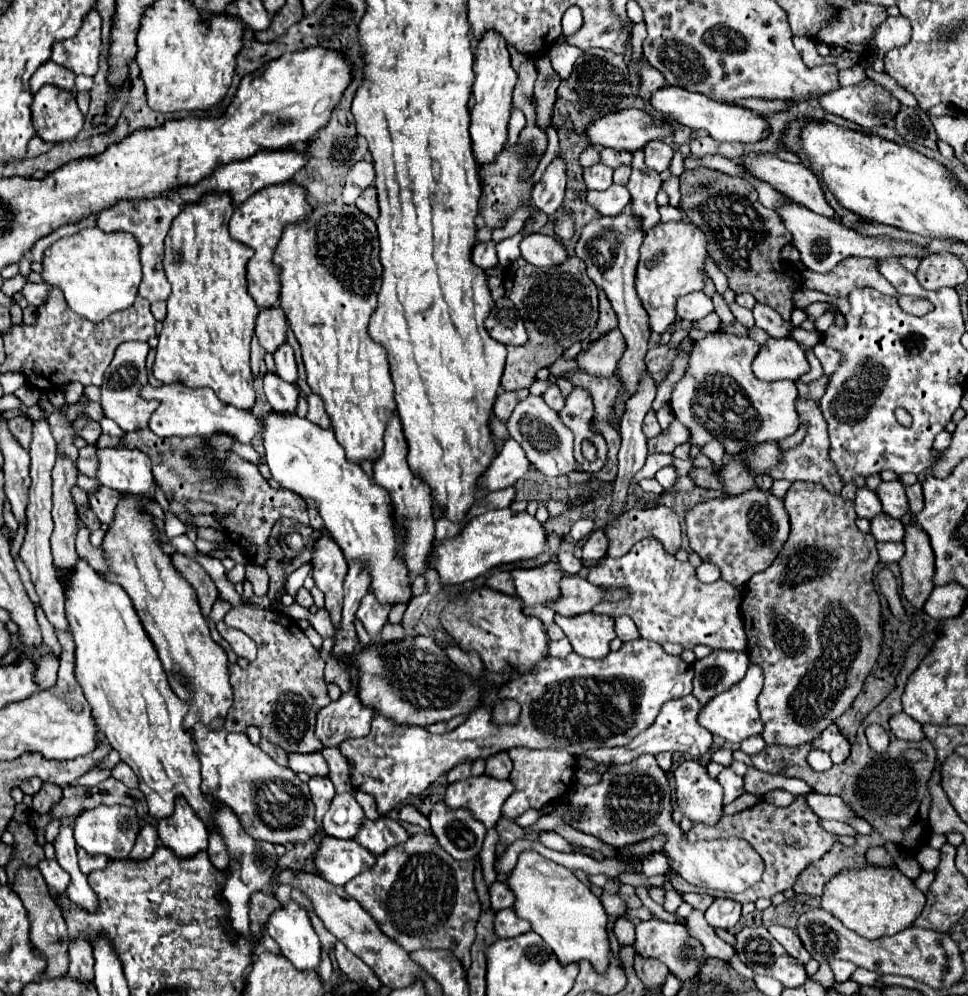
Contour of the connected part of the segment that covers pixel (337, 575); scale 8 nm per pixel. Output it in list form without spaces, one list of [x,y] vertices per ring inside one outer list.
[[[330,536],[316,540],[312,566],[312,578],[326,596],[326,610],[330,612],[332,622],[338,624],[342,608],[342,584],[348,572],[348,564],[344,560],[344,554],[340,552],[340,546]]]

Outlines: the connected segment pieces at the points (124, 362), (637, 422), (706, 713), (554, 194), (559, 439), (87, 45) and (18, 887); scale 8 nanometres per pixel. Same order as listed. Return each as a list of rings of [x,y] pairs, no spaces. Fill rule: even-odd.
[[[138,342],[122,344],[116,350],[114,360],[112,360],[112,364],[108,366],[108,370],[104,374],[104,382],[100,386],[100,390],[102,390],[100,406],[102,406],[104,416],[114,420],[124,432],[134,432],[134,430],[140,430],[140,428],[148,428],[148,420],[150,420],[156,404],[144,404],[144,400],[140,400],[138,392],[144,384],[148,384],[148,380],[146,380],[146,354],[142,354]]]
[[[646,372],[640,386],[638,386],[638,392],[628,400],[626,404],[626,412],[622,416],[622,424],[620,424],[620,434],[622,434],[622,448],[618,452],[618,476],[614,480],[614,490],[612,490],[612,498],[614,498],[614,512],[622,512],[624,510],[624,504],[628,500],[628,484],[632,480],[632,476],[644,466],[646,462],[646,456],[648,456],[648,448],[646,448],[646,436],[642,432],[642,420],[646,416],[646,412],[650,410],[652,406],[652,400],[656,396],[656,388],[654,388],[654,382],[650,378],[650,374]]]
[[[750,662],[748,672],[746,672],[746,676],[742,678],[740,684],[736,684],[730,690],[714,696],[706,706],[702,706],[698,722],[706,730],[710,730],[712,734],[716,734],[716,736],[720,736],[728,742],[742,742],[750,736],[762,734],[762,720],[758,716],[758,708],[756,708],[756,698],[762,692],[762,684],[764,684],[764,676],[762,676],[760,666]]]
[[[556,156],[542,174],[542,180],[532,190],[534,206],[544,214],[552,216],[562,206],[564,188],[566,188],[566,162],[560,156]]]
[[[530,394],[526,400],[522,400],[512,412],[506,428],[510,436],[524,448],[530,464],[544,476],[564,476],[574,470],[574,464],[576,464],[572,454],[574,436],[568,428],[564,428],[558,414],[552,412],[552,408],[544,404],[544,400],[540,400],[540,396]]]
[[[96,10],[90,11],[83,21],[80,32],[72,38],[72,40],[64,40],[64,42],[56,42],[52,48],[52,60],[64,68],[70,68],[74,74],[86,74],[86,76],[94,76],[98,70],[98,56],[100,56],[102,40],[102,18]]]
[[[26,866],[26,868],[18,868],[12,888],[20,896],[24,908],[28,912],[28,920],[30,920],[30,942],[36,946],[36,950],[46,960],[44,978],[52,980],[52,978],[66,976],[68,974],[68,932],[66,932],[66,922],[62,918],[62,912],[60,912],[58,904],[50,898],[46,880],[42,878],[42,874],[36,868]]]

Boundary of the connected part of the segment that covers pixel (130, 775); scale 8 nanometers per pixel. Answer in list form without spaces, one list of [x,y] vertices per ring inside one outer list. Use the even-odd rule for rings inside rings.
[[[118,762],[116,768],[112,770],[112,776],[116,780],[124,782],[128,788],[138,788],[138,778],[136,778],[136,774],[132,772],[132,768],[126,762]]]

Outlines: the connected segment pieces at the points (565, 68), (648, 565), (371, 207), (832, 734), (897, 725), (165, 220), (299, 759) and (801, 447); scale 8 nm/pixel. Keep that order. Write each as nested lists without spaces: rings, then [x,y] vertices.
[[[558,44],[558,46],[554,46],[548,52],[550,62],[552,62],[552,68],[558,72],[560,80],[568,80],[568,76],[572,72],[572,66],[582,56],[582,52],[584,50],[580,50],[576,46],[568,46],[568,44]]]
[[[656,538],[640,540],[622,558],[602,558],[598,566],[590,568],[588,582],[600,588],[628,588],[628,598],[618,602],[598,602],[592,612],[620,616],[628,614],[640,636],[646,640],[674,642],[684,648],[694,648],[698,644],[722,650],[744,650],[746,634],[740,614],[740,592],[726,580],[716,580],[714,584],[704,584],[696,578],[696,570],[690,562],[676,560],[668,554]]]
[[[368,186],[356,200],[356,206],[366,212],[368,216],[372,216],[372,220],[378,216],[378,200],[376,200],[376,188]]]
[[[830,724],[830,726],[812,742],[812,746],[818,748],[818,750],[828,752],[834,764],[842,764],[842,762],[850,756],[850,742],[840,734],[840,730],[838,730],[836,724]]]
[[[898,712],[896,716],[892,716],[890,720],[890,728],[892,732],[900,738],[900,740],[908,740],[908,742],[918,742],[924,738],[924,732],[922,732],[922,726],[912,720],[910,716],[906,716],[904,712]]]
[[[152,198],[152,200],[120,200],[116,206],[100,212],[98,228],[104,232],[128,232],[136,238],[140,246],[140,264],[142,264],[142,282],[138,294],[148,302],[166,300],[170,296],[170,284],[162,268],[164,238],[170,230],[172,220],[182,212],[182,206],[170,198]]]
[[[316,752],[316,756],[290,756],[288,758],[288,768],[292,768],[292,772],[296,772],[296,774],[304,772],[308,776],[326,778],[330,774],[328,764],[326,764],[326,760],[320,752]]]
[[[796,398],[796,412],[798,412],[800,424],[806,424],[808,426],[808,432],[806,432],[804,440],[796,448],[792,448],[788,452],[782,452],[776,442],[764,442],[764,444],[756,444],[756,446],[744,448],[740,452],[740,458],[744,460],[748,472],[754,474],[754,476],[762,476],[762,474],[768,472],[774,480],[784,478],[784,480],[790,480],[790,482],[796,482],[796,480],[816,482],[816,484],[822,484],[828,492],[840,494],[842,480],[840,480],[838,472],[834,470],[834,464],[832,464],[830,456],[828,456],[828,448],[830,448],[828,428],[824,424],[824,416],[822,416],[818,404],[812,402],[812,400]]]

